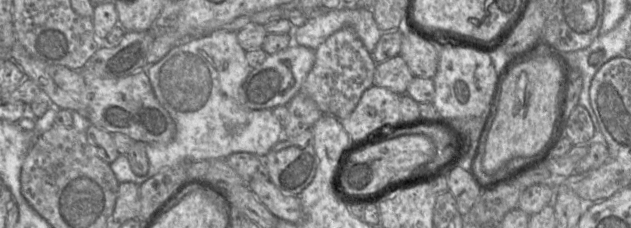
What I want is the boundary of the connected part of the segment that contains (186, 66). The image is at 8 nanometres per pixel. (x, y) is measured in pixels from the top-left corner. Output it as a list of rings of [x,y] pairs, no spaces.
[[[217,30],[183,41],[174,46],[160,61],[146,68],[154,94],[175,122],[176,132],[174,138],[168,143],[146,144],[148,171],[145,175],[136,175],[130,167],[128,157],[120,154],[109,164],[119,183],[133,182],[140,186],[162,169],[184,161],[226,159],[232,153],[237,152],[246,152],[265,158],[282,140],[283,125],[270,109],[251,110],[240,104],[240,87],[252,70],[245,54],[246,51],[238,42],[237,32]]]

